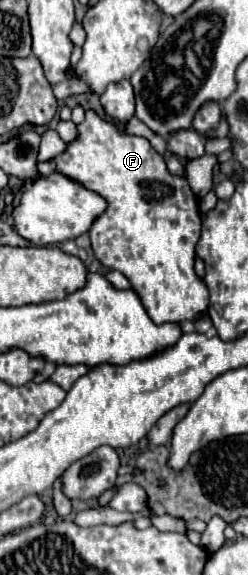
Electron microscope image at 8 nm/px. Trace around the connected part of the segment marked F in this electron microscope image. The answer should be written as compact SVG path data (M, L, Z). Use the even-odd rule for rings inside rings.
M86 110L86 118L84 118L76 128L78 128L78 136L76 136L72 142L66 144L66 150L64 150L62 154L58 154L58 156L54 158L54 162L56 162L56 172L64 174L66 178L72 178L72 180L80 182L84 188L100 194L100 196L108 202L106 210L92 222L90 232L88 232L88 234L90 234L90 242L92 242L94 256L98 258L98 262L100 262L102 266L106 266L106 268L110 268L110 270L118 270L118 272L122 272L122 274L130 280L132 290L136 290L136 294L140 294L140 300L144 302L144 308L146 308L148 316L150 316L156 324L166 324L166 322L174 322L174 324L180 324L180 322L196 322L202 314L208 312L208 288L204 286L204 282L202 282L202 280L196 276L196 272L194 272L194 246L196 246L196 242L198 242L198 238L200 238L200 224L202 224L202 220L200 220L200 212L198 212L198 200L196 200L196 196L192 194L188 182L186 182L182 176L172 176L172 174L168 172L164 158L150 146L150 142L148 142L146 138L134 136L134 134L126 134L124 126L118 126L118 124L114 124L114 122L108 122L108 120L100 118L94 110Z

